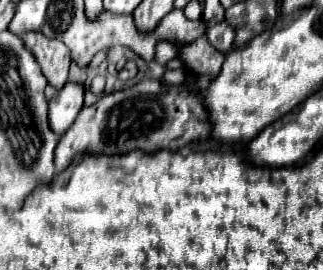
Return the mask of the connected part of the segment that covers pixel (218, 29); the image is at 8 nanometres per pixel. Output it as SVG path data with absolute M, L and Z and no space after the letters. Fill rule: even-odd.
M222 21L222 23L214 25L212 29L208 29L206 35L210 37L212 47L216 47L220 53L226 53L226 51L230 51L232 45L234 45L236 31L234 31L234 27L230 27L226 21ZM226 39L228 39L228 41L226 41Z

